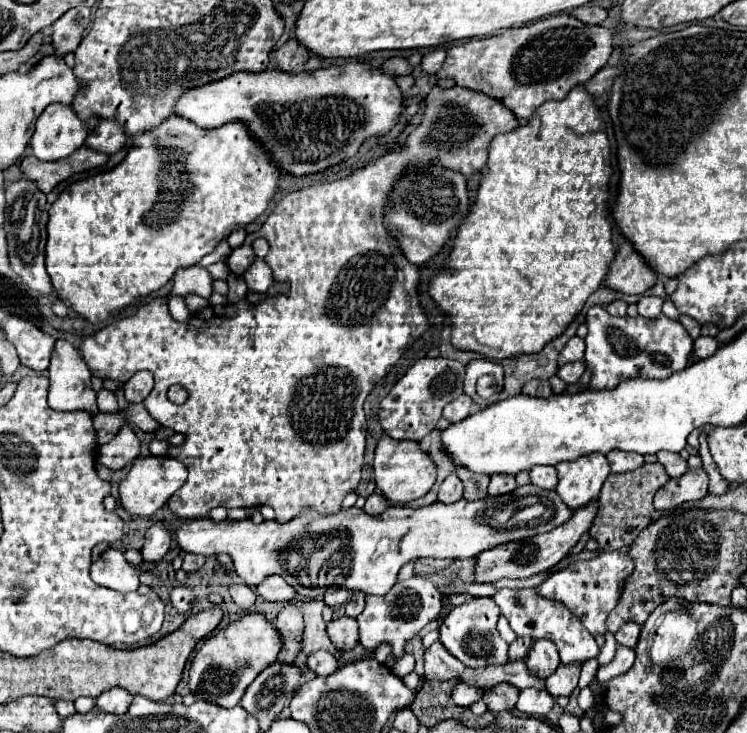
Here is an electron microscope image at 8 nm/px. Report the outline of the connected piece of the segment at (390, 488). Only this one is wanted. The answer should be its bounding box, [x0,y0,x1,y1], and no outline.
[374,436,436,506]

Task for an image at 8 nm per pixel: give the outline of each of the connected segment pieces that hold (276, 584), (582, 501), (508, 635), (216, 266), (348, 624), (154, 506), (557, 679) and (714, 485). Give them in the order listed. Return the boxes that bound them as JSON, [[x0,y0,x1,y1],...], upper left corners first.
[[256,576,296,602],[556,454,610,510],[497,615,516,644],[207,261,231,279],[326,616,358,650],[120,456,186,516],[546,666,580,698],[698,436,728,496]]

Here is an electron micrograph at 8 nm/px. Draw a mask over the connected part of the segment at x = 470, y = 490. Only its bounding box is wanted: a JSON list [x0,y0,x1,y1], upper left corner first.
[456,470,488,502]

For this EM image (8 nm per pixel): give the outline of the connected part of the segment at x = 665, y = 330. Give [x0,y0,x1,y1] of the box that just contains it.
[586,306,692,390]

